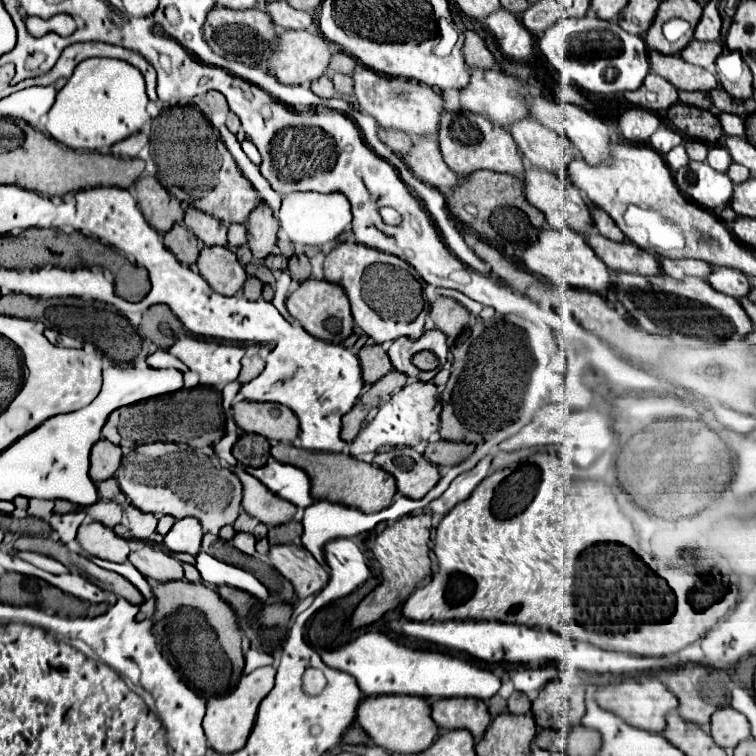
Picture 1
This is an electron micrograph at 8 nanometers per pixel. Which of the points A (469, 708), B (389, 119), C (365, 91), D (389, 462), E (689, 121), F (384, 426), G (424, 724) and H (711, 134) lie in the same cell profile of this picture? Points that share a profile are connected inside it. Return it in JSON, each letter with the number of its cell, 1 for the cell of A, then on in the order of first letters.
{"A":1,"B":2,"C":2,"D":3,"E":4,"F":5,"G":6,"H":4}

